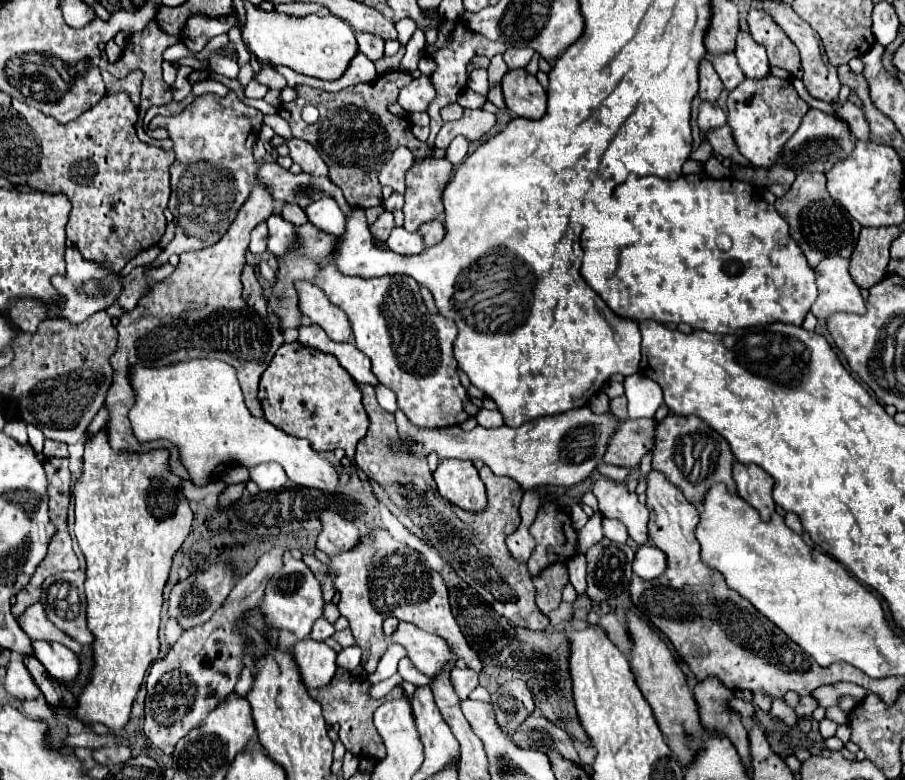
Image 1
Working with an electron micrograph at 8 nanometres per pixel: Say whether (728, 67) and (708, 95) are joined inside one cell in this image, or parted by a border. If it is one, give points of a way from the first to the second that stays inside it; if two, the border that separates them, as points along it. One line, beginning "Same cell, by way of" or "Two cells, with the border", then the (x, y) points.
Two cells, with the border (705, 59), (710, 60), (714, 65), (724, 88)

